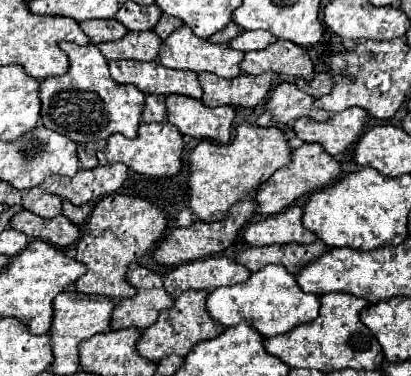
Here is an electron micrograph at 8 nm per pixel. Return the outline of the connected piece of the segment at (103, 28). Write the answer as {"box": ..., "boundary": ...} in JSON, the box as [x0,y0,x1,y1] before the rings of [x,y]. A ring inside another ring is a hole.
{"box":[79,18,129,44],"boundary":[[[111,18],[111,20],[85,20],[79,26],[85,30],[85,34],[89,34],[89,38],[91,38],[93,44],[119,40],[119,38],[123,38],[129,32],[115,18]]]}

